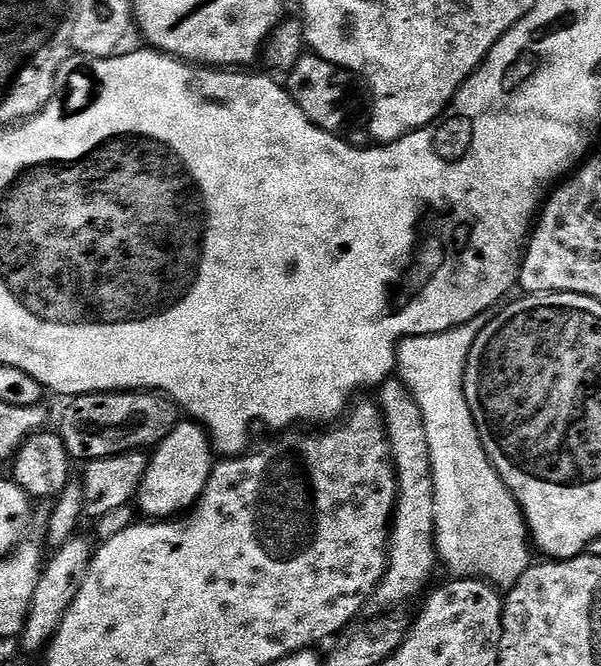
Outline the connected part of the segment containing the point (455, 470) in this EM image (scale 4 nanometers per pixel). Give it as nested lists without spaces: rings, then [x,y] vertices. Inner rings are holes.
[[[499,307],[488,308],[470,322],[449,331],[405,336],[397,344],[395,371],[410,390],[414,402],[418,402],[426,426],[434,478],[435,545],[439,563],[445,564],[453,577],[485,580],[497,589],[507,590],[515,586],[522,574],[526,574],[534,560],[528,523],[512,497],[512,491],[502,482],[482,446],[464,389],[469,352],[478,334],[499,313]]]

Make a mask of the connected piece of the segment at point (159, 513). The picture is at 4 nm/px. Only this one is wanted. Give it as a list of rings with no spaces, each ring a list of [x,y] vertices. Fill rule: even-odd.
[[[181,422],[157,444],[140,483],[138,505],[148,518],[176,518],[187,513],[200,499],[214,467],[214,449],[207,431],[195,422]]]

